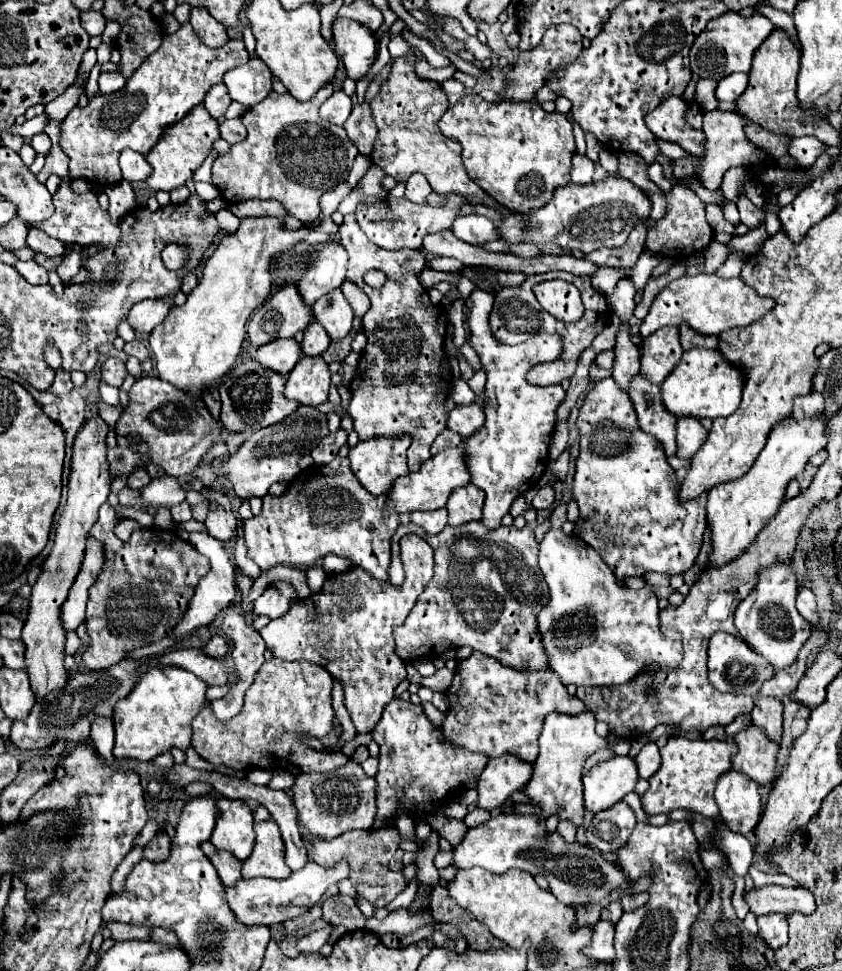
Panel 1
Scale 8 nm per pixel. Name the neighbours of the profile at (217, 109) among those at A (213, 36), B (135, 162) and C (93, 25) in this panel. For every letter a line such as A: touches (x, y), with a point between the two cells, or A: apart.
A: apart
B: apart
C: apart

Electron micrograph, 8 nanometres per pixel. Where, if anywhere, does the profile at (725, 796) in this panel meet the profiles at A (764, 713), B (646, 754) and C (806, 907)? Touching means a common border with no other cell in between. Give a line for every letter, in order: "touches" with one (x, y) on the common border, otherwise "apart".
A: apart
B: apart
C: apart

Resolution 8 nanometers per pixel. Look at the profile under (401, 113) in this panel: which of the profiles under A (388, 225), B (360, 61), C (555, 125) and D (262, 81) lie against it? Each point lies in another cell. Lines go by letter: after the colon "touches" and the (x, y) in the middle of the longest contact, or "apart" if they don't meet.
A: touches (455, 193)
B: apart
C: touches (465, 167)
D: apart

